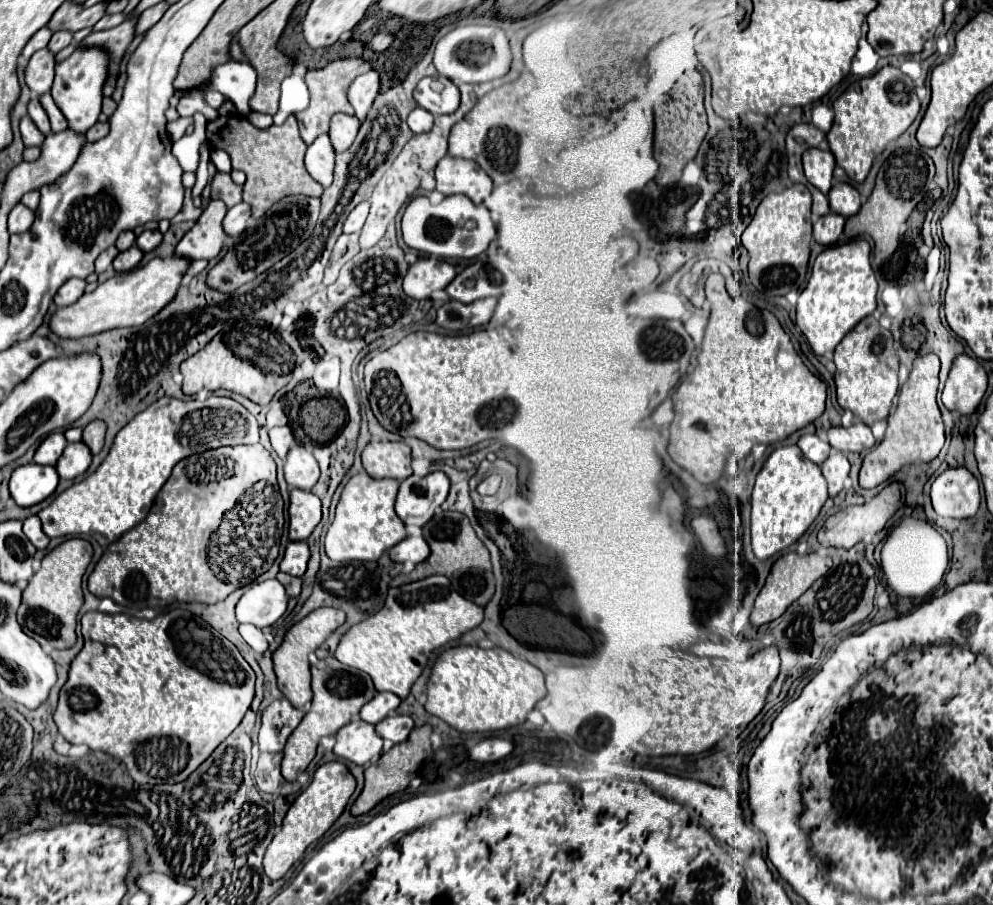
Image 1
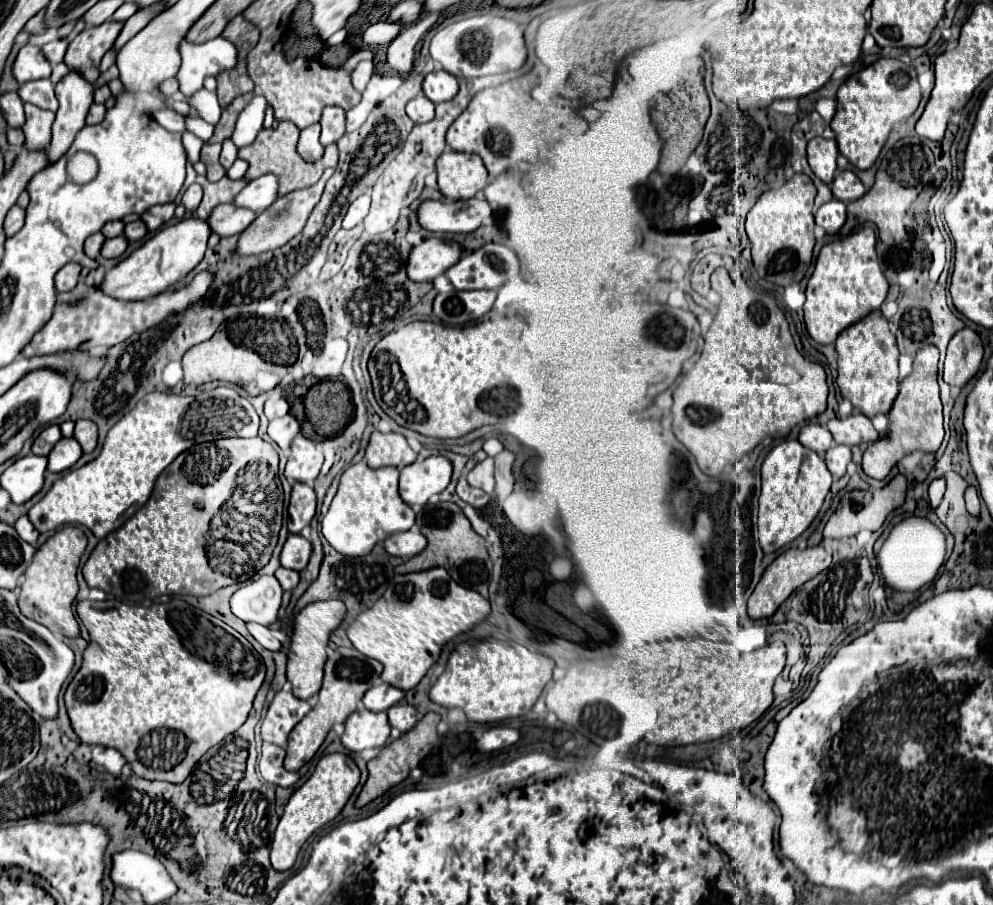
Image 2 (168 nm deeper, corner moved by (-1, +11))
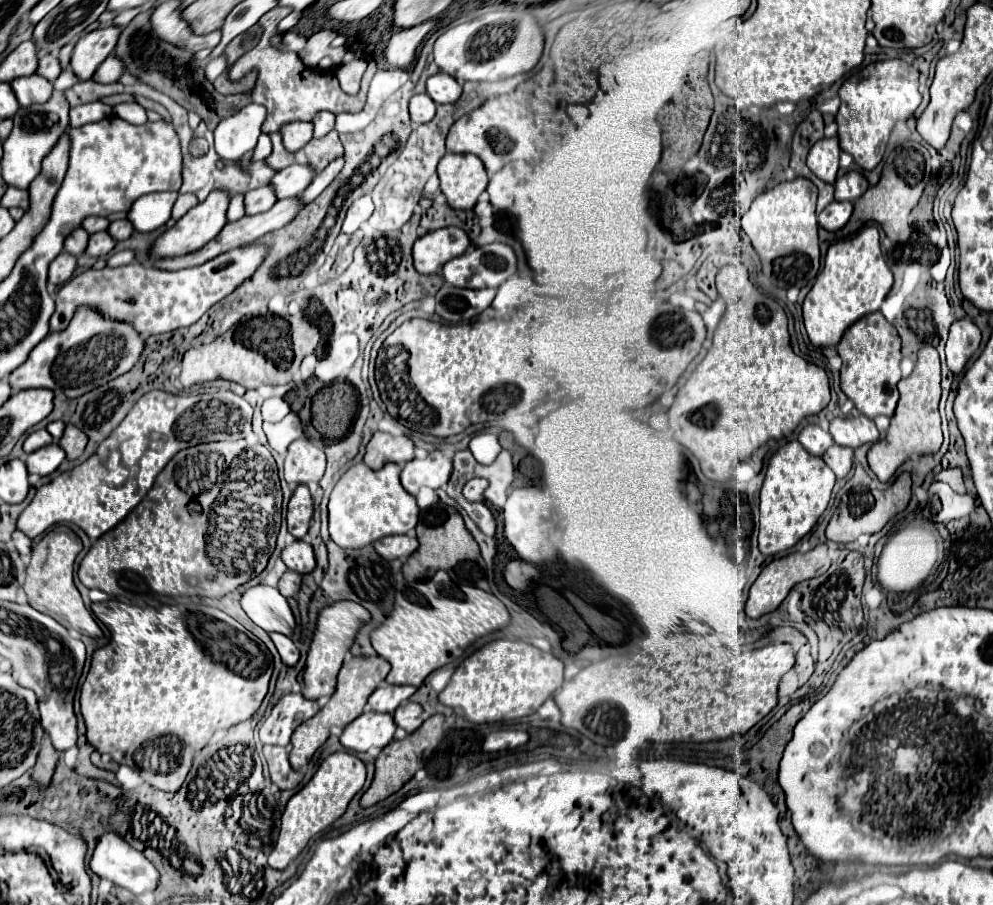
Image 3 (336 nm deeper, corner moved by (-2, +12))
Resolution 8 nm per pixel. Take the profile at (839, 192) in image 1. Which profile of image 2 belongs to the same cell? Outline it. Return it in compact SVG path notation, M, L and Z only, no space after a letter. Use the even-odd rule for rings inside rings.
M842 170L836 174L834 182L832 182L832 194L836 200L840 202L854 202L864 194L864 186L858 180L858 176L850 170Z

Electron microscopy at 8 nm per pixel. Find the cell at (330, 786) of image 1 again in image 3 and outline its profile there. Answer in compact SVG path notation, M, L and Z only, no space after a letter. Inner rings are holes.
M347 751L329 755L319 765L319 769L311 777L311 781L289 799L289 803L283 811L283 817L281 817L279 839L269 855L269 865L273 869L285 869L303 851L303 847L309 843L309 839L313 835L317 835L319 831L329 827L335 819L339 819L345 813L353 795L357 791L361 791L361 787L365 783L365 773L367 773L365 763L361 759L357 759L355 755L351 755Z

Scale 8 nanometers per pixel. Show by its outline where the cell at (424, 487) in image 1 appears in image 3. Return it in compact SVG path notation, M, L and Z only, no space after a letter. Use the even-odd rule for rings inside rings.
M431 451L425 459L411 459L401 471L401 485L411 495L417 495L421 487L439 489L451 477L453 465L441 451Z

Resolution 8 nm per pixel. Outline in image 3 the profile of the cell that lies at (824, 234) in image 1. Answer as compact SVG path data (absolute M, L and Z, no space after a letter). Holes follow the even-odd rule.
M833 201L829 203L829 207L825 207L825 211L819 215L819 223L823 229L827 231L839 231L851 217L853 213L853 203L845 203L845 201Z

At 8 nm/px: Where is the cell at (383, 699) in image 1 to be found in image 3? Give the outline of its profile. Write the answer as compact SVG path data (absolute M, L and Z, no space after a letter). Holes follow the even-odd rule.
M381 685L369 697L369 707L377 713L393 713L415 691L417 687L411 685Z

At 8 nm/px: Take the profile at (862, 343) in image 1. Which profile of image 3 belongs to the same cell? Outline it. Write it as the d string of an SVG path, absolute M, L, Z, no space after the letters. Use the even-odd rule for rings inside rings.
M871 313L861 317L859 321L855 321L843 335L843 339L839 341L839 355L843 359L843 367L841 367L841 389L843 393L855 403L855 407L869 419L875 419L877 415L887 415L891 417L895 413L897 407L897 399L899 399L899 391L897 391L897 383L902 379L901 369L899 369L899 361L901 361L901 339L897 329L885 321L885 317L881 313Z

